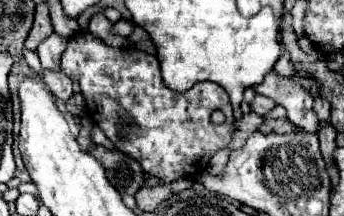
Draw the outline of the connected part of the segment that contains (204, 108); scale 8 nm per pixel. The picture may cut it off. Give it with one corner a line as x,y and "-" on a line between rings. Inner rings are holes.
90,31
76,33
68,39
68,47
62,53
62,71
76,79
82,87
82,95
94,123
106,133
106,137
116,145
118,151
134,157
144,167
144,173
160,177
164,183
170,183
178,177
194,177
206,171
208,161
220,149
226,149
234,137
234,115
228,93
218,83
196,83
184,93
170,91
160,77
160,63
154,55
146,55
140,49
114,49
106,45
100,37
-
220,109
226,115
222,125
210,123
212,111

